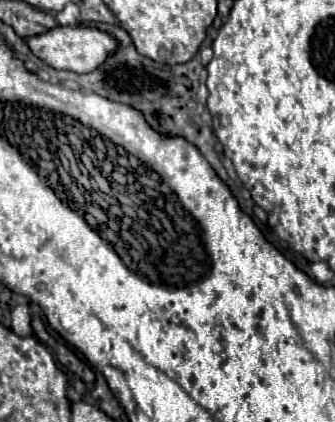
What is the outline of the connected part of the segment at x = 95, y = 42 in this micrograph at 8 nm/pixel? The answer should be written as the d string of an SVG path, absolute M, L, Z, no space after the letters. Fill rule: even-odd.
M58 26L58 28L48 30L46 34L26 38L26 42L28 42L30 50L38 58L42 58L46 64L50 64L52 68L72 70L78 74L96 70L98 66L104 64L106 58L110 58L118 50L118 40L114 36L110 36L104 30L90 28L90 26Z

